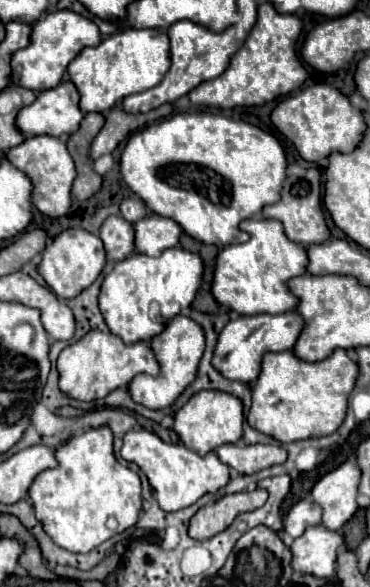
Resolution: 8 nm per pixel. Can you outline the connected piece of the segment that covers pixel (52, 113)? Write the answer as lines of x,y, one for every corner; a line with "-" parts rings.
66,80
60,82
56,88
44,90
36,96
36,100
30,106
24,106
18,116
16,116
16,128
22,136
40,136
40,134
48,134
48,136
62,136
62,134
74,134
74,130
78,130
84,114
78,108
78,100
80,94
76,90
76,86

